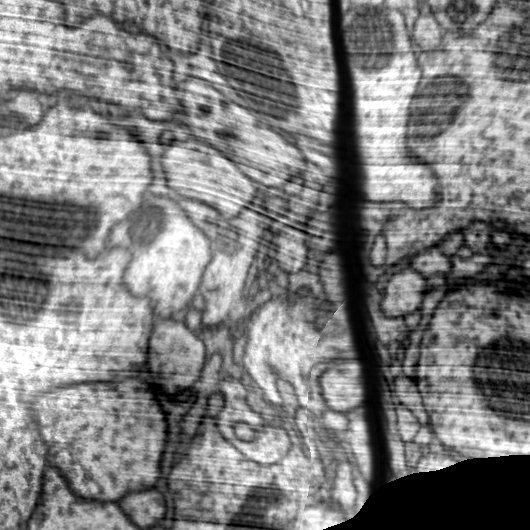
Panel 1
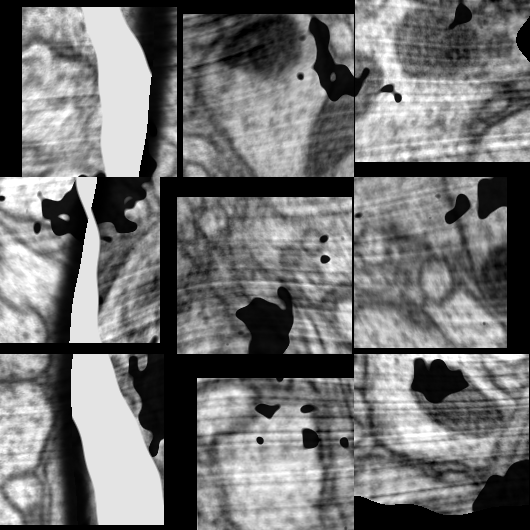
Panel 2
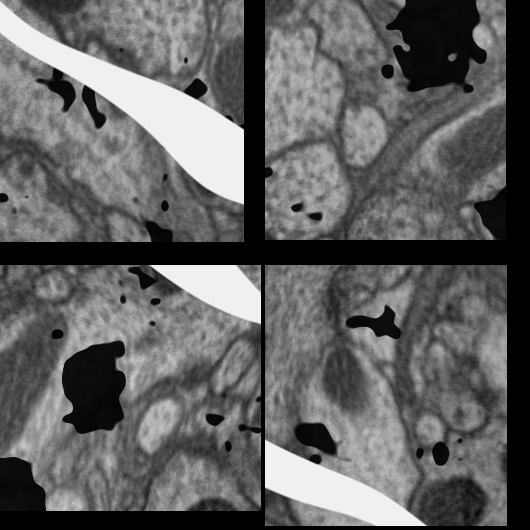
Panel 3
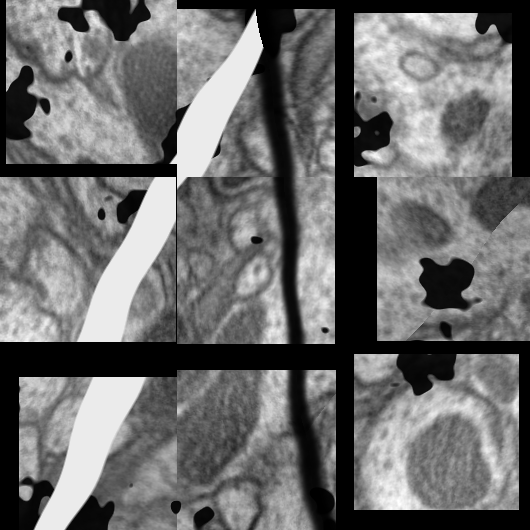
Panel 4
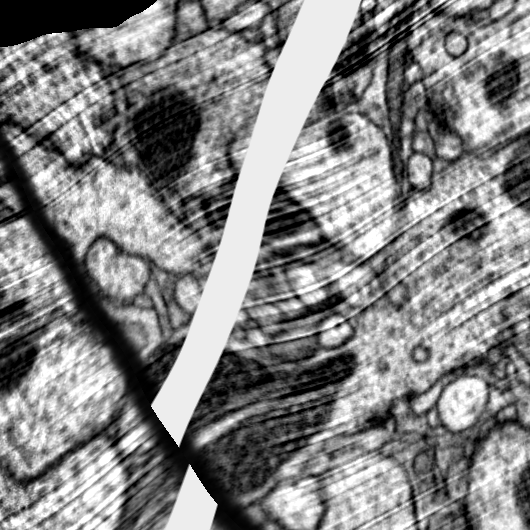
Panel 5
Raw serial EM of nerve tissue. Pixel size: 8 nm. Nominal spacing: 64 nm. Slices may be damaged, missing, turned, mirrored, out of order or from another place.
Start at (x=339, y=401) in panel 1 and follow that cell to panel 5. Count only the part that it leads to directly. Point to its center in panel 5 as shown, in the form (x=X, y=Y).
(x=294, y=504)

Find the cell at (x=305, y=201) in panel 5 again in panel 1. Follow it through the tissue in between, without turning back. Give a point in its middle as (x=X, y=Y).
(x=370, y=92)

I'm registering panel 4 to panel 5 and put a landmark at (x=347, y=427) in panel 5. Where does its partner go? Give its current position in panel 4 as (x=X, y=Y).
(x=273, y=428)

